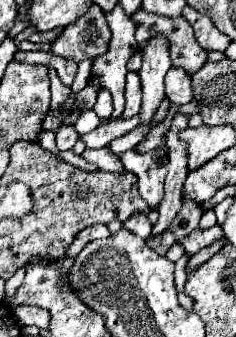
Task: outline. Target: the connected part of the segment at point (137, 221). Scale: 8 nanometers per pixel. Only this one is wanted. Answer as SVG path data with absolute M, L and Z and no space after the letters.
M135 213L135 215L131 215L123 225L125 225L131 233L139 235L141 239L149 239L151 229L153 229L153 223L147 219L145 213Z

